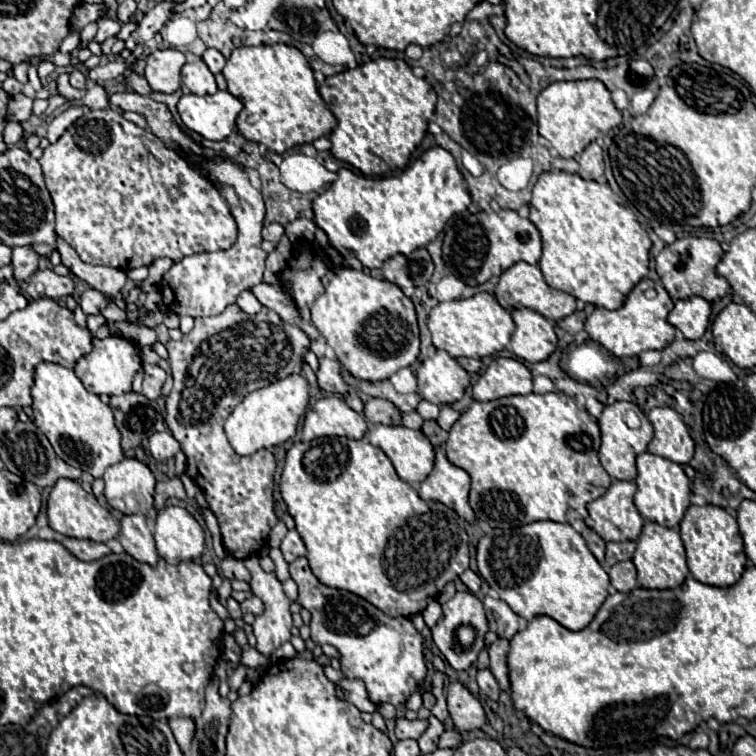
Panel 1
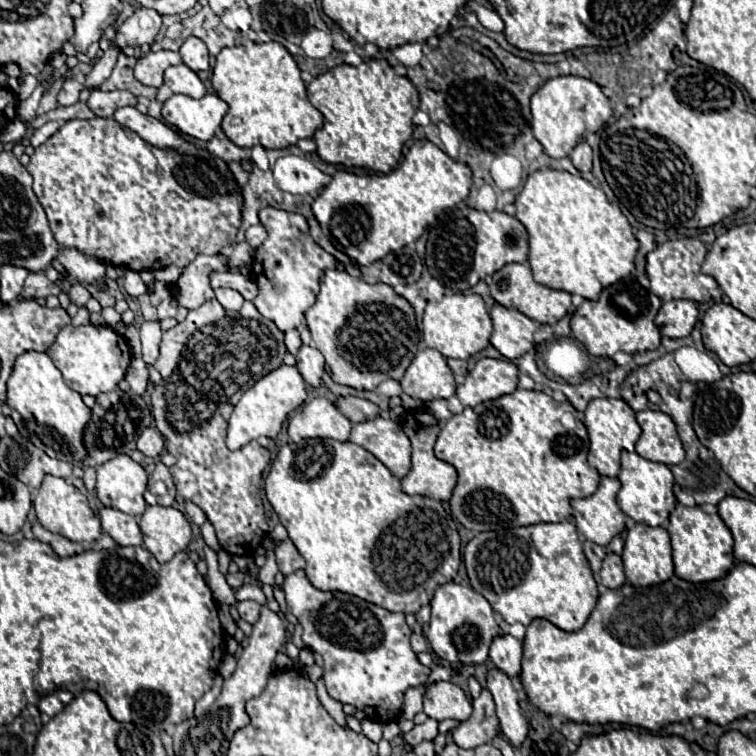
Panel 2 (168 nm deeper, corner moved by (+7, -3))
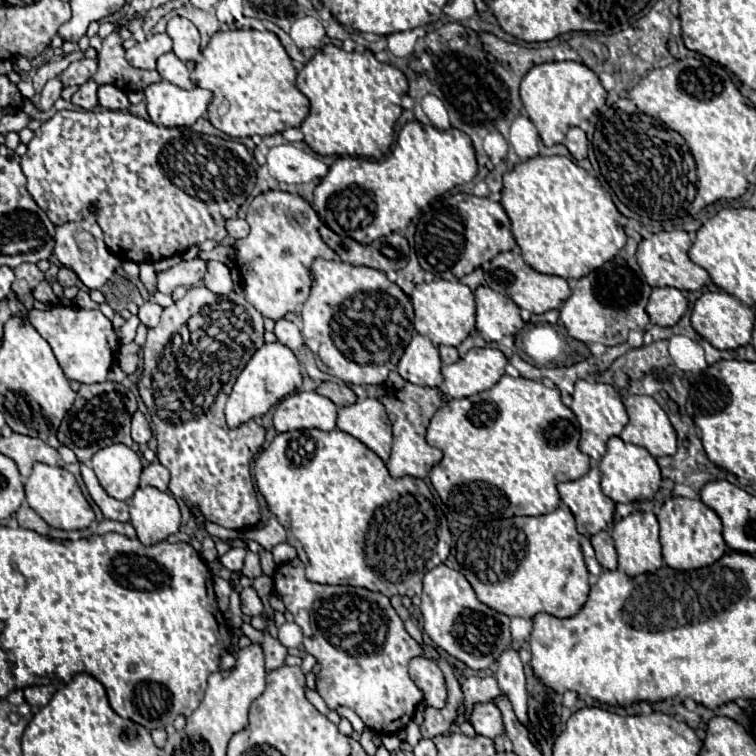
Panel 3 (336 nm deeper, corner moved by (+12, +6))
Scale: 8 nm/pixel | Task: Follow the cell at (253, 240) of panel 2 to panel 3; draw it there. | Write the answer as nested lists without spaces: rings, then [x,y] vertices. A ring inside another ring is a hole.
[[[230,218],[230,220],[226,222],[226,230],[228,230],[228,236],[230,236],[232,240],[240,240],[240,238],[246,238],[246,236],[248,236],[250,226],[248,226],[248,222],[242,220],[242,218]]]

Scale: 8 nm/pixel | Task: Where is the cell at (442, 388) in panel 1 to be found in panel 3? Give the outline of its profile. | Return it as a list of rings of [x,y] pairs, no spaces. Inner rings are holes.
[[[420,334],[412,338],[404,356],[398,362],[398,374],[406,382],[418,386],[430,386],[430,388],[442,386],[444,378],[440,368],[442,368],[442,360],[438,348],[430,342],[430,338],[424,338]]]

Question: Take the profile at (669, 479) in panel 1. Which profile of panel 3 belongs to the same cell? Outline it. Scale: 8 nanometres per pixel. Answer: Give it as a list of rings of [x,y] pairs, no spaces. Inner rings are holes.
[[[616,436],[608,440],[608,452],[600,460],[600,472],[602,472],[602,492],[614,502],[622,504],[638,500],[654,500],[662,482],[656,458],[648,454],[648,450],[644,450],[642,446],[626,444]]]

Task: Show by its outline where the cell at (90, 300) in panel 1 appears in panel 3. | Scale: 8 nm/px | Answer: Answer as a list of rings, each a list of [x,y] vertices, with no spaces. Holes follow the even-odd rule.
[[[60,268],[60,272],[58,272],[58,276],[56,276],[56,280],[60,282],[60,286],[62,288],[68,288],[68,286],[76,286],[78,284],[78,276],[70,270],[70,268]]]

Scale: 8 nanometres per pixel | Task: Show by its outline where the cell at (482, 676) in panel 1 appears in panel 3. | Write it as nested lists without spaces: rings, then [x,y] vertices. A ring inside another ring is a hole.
[[[492,702],[476,704],[470,714],[470,724],[474,726],[476,734],[486,736],[486,738],[496,738],[498,734],[504,732],[500,710]]]

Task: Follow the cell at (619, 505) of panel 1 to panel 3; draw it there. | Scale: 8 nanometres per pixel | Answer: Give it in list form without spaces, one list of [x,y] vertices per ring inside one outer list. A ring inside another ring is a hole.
[[[594,464],[586,476],[558,484],[560,498],[572,510],[580,534],[598,534],[612,522],[614,502],[602,492],[600,480],[602,472]]]

